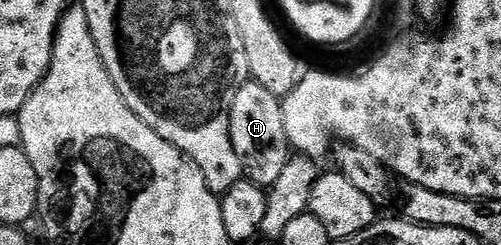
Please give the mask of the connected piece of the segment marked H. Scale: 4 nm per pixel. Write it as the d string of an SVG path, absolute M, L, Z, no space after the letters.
M251 80L244 83L240 92L236 92L236 100L232 100L230 135L232 148L236 148L236 156L240 156L243 175L257 186L274 186L292 157L292 147L284 132L282 98L268 92L268 88L259 82Z

